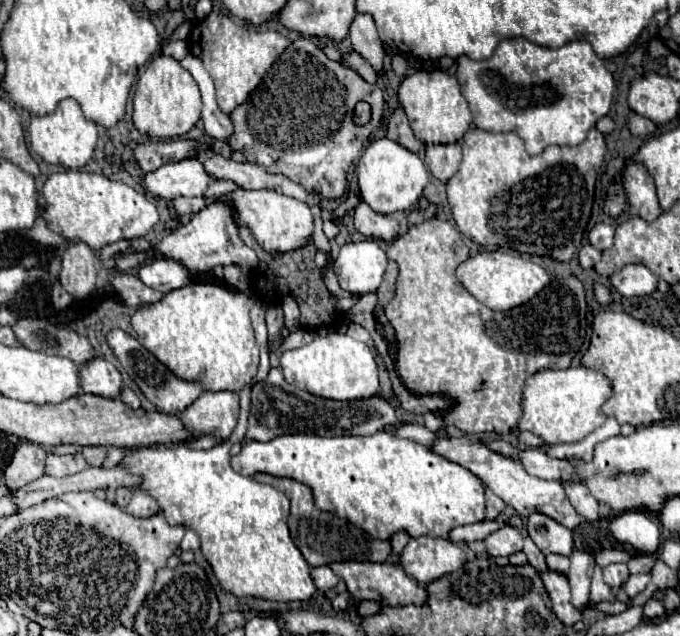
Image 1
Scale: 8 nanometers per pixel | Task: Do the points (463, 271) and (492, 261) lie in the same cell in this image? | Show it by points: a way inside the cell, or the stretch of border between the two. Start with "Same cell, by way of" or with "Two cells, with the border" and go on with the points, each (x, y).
Same cell, by way of (477, 264)

